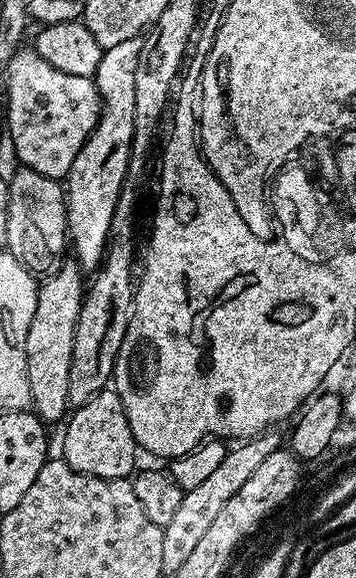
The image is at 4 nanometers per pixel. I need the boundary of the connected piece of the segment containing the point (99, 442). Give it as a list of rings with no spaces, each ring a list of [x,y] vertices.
[[[113,388],[101,389],[95,397],[77,406],[65,425],[60,457],[77,473],[103,477],[107,481],[113,477],[129,478],[135,472],[134,456],[139,456],[140,450],[134,441],[132,427],[128,427],[128,415],[124,415],[124,407]]]

